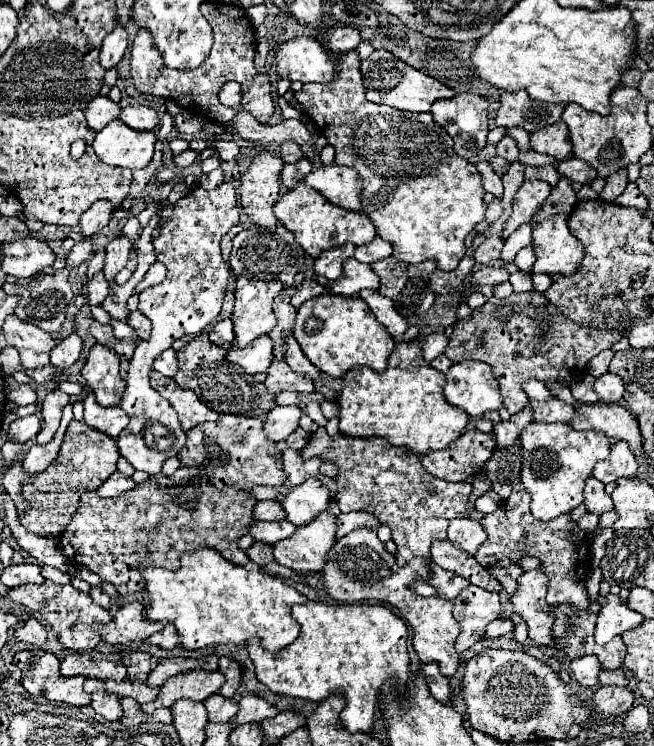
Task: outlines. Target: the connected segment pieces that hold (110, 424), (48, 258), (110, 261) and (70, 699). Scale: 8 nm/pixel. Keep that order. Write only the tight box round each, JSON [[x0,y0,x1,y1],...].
[[83,394,129,438],[1,236,55,278],[103,236,133,284],[15,650,91,706]]

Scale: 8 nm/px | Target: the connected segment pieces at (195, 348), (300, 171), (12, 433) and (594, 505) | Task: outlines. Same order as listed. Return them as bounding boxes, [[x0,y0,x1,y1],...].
[[173,334,275,418],[281,160,313,188],[7,414,41,442],[585,476,613,514]]

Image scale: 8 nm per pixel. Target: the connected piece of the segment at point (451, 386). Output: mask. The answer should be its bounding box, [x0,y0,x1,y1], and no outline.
[443,360,503,416]

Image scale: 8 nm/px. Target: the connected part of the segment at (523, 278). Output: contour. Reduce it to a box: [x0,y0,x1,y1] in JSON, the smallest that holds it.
[509,272,533,292]

